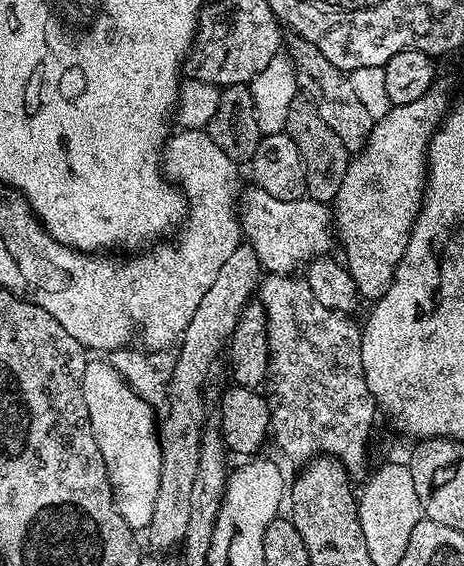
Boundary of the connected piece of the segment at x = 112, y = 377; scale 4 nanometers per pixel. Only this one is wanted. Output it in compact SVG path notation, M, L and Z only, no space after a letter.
M88 360L83 376L83 394L91 430L97 439L97 447L101 447L101 459L105 459L105 467L109 471L117 511L131 529L146 530L149 519L153 519L153 502L157 499L163 458L156 410L145 399L138 397L127 380L106 360Z

